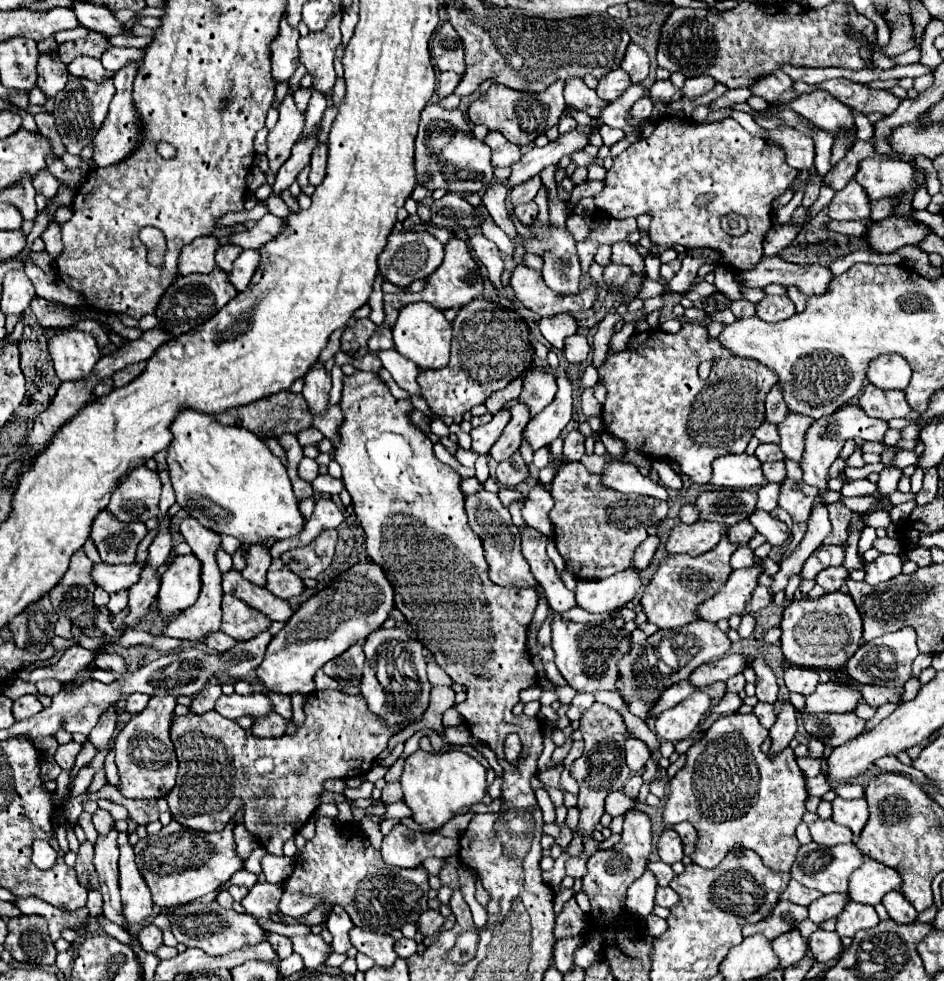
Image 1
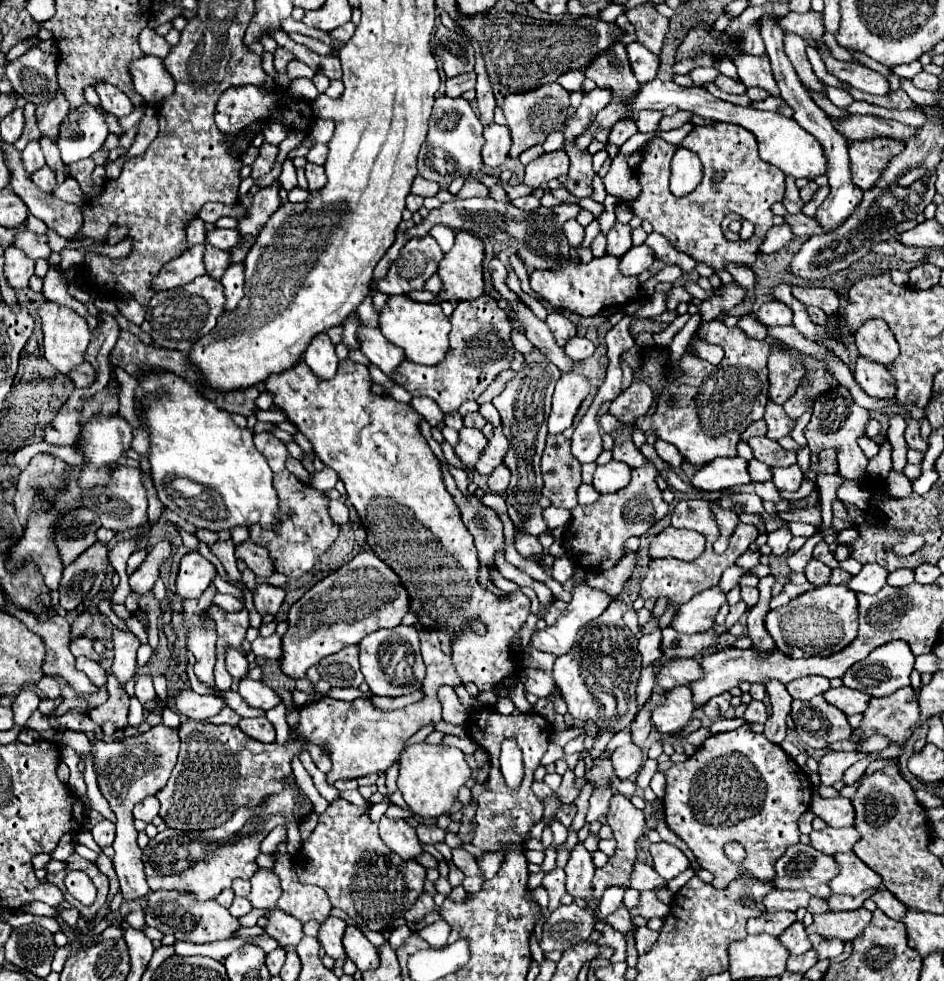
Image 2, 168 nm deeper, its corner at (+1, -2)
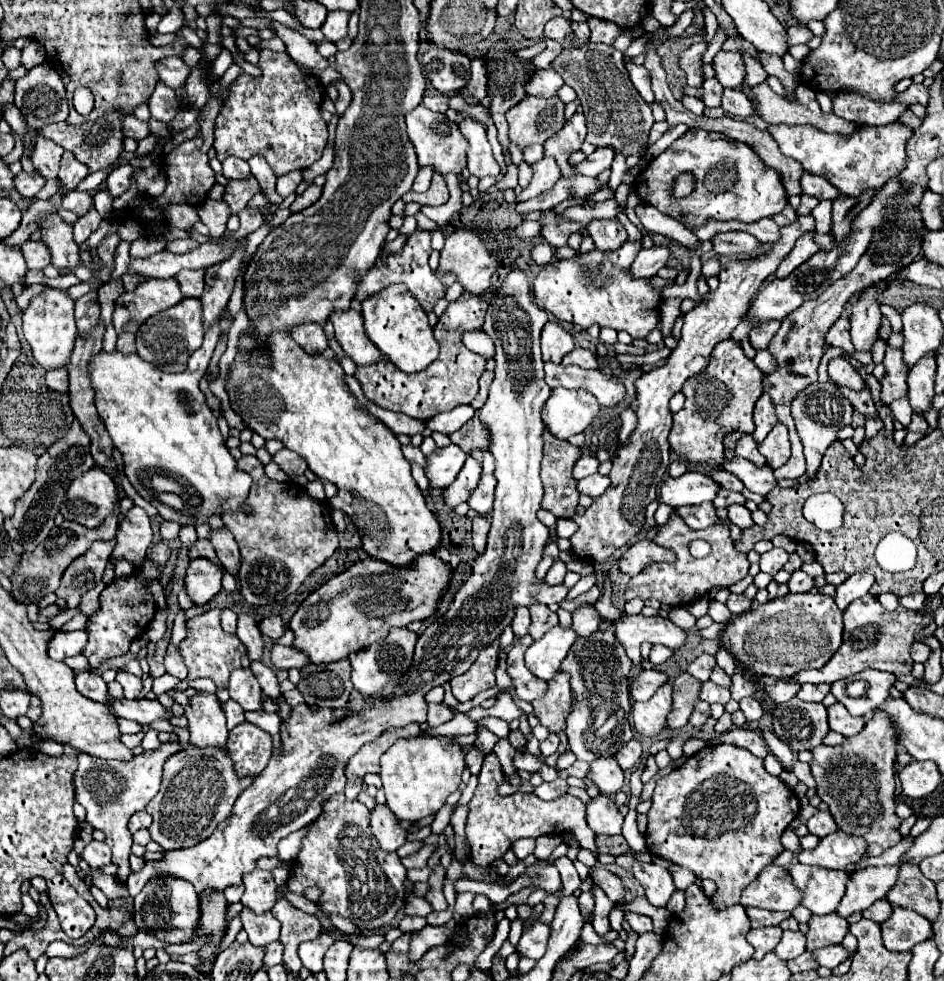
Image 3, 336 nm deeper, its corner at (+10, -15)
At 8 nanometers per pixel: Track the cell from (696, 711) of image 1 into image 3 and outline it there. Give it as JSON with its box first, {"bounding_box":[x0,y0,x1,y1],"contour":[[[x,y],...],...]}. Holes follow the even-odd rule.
{"bounding_box":[632,683,672,737],"contour":[[[664,683],[654,697],[644,703],[632,703],[632,721],[634,729],[644,737],[654,737],[666,727],[666,715],[670,713],[672,699],[672,683]]]}

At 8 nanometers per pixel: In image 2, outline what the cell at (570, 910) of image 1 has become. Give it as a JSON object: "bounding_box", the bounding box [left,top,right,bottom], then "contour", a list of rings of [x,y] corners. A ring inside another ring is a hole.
{"bounding_box":[541,904,595,952],"contour":[[[577,904],[559,906],[549,914],[549,918],[543,924],[543,940],[541,948],[543,952],[559,950],[565,952],[579,942],[587,940],[591,930],[595,926],[595,918],[591,918],[583,908]]]}

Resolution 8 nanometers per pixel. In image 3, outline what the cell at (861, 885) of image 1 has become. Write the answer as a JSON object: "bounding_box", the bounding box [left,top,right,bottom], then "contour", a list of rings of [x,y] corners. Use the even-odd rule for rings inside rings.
{"bounding_box":[788,863,850,915],"contour":[[[792,863],[788,873],[794,885],[802,891],[800,905],[810,909],[814,915],[828,915],[830,911],[836,911],[846,891],[846,879],[850,877],[844,871],[810,867],[802,863]]]}

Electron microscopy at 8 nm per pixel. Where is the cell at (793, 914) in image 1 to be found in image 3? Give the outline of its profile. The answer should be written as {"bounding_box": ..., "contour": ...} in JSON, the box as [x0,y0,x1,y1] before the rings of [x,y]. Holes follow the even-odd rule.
{"bounding_box":[746,927,782,959],"contour":[[[780,927],[750,929],[750,933],[746,935],[746,939],[754,947],[754,959],[762,959],[766,953],[770,953],[778,945],[780,935],[782,935]]]}

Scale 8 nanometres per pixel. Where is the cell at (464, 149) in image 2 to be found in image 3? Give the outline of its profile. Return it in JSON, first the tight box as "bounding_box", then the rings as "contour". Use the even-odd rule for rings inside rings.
{"bounding_box":[406,105,466,175],"contour":[[[418,105],[414,111],[410,111],[406,115],[406,129],[408,129],[408,137],[416,149],[420,167],[434,165],[434,171],[440,175],[462,173],[462,169],[466,167],[466,139],[462,139],[458,125],[452,123],[446,115],[428,111],[426,107]]]}

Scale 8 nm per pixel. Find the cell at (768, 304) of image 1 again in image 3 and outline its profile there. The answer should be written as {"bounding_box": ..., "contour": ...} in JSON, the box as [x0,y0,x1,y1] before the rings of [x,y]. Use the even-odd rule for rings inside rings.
{"bounding_box":[750,321,780,349],"contour":[[[770,321],[766,325],[756,325],[752,331],[750,331],[750,343],[754,349],[768,349],[774,333],[778,331],[780,327],[780,321]]]}

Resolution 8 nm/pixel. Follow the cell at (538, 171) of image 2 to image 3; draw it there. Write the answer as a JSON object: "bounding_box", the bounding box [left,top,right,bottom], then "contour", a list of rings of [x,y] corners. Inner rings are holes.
{"bounding_box":[518,157,560,201],"contour":[[[542,157],[540,161],[536,161],[532,165],[534,169],[534,177],[530,181],[530,185],[526,189],[522,189],[522,193],[518,195],[518,201],[528,201],[536,195],[540,195],[542,191],[548,191],[560,177],[560,167],[556,165],[556,159],[550,159],[550,157]]]}

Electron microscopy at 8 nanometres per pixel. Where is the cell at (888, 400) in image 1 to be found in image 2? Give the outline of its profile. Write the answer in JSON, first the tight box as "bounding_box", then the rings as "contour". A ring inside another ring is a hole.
{"bounding_box":[855,358,897,400],"contour":[[[865,358],[857,360],[855,380],[871,398],[891,400],[897,394],[897,380],[891,376],[891,372],[885,366],[875,366],[873,362],[867,362]]]}

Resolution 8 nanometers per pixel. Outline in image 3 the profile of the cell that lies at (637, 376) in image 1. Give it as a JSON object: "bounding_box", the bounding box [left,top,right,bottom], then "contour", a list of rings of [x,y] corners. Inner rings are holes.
{"bounding_box":[668,339,764,465],"contour":[[[726,339],[718,343],[718,347],[714,347],[710,355],[708,367],[700,375],[690,377],[684,383],[686,403],[678,413],[674,413],[672,431],[668,437],[670,447],[688,461],[718,465],[718,459],[722,459],[724,455],[722,439],[726,433],[754,431],[752,411],[754,403],[762,395],[762,377],[764,373],[758,371],[754,361],[746,359],[742,347],[738,347],[736,341]]]}

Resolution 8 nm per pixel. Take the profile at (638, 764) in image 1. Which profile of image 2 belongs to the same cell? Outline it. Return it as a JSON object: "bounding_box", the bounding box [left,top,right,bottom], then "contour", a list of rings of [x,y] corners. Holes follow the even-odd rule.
{"bounding_box":[613,744,643,780],"contour":[[[623,744],[613,752],[613,768],[621,780],[635,776],[643,766],[643,752],[635,744]]]}

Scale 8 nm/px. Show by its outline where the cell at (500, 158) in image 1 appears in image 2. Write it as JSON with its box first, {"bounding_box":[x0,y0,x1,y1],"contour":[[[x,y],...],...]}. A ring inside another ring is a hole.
{"bounding_box":[483,124,511,168],"contour":[[[491,124],[483,132],[485,146],[483,146],[483,162],[489,168],[499,168],[509,158],[511,148],[511,130],[507,126]]]}

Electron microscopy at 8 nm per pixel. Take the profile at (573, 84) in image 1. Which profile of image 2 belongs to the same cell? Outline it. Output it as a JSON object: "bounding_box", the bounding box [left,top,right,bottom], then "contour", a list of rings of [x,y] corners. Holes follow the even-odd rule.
{"bounding_box":[557,70,585,92],"contour":[[[571,70],[557,78],[557,82],[569,92],[583,92],[583,80],[585,80],[585,76],[579,70]]]}

